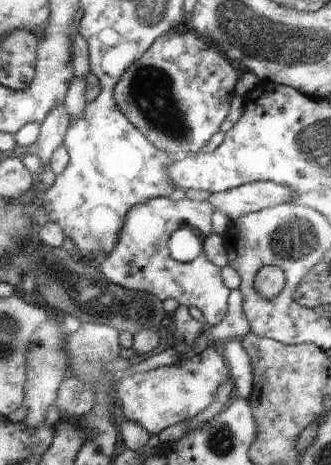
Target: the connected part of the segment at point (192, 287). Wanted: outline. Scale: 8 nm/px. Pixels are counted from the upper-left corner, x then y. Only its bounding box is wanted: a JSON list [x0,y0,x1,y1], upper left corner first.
[98,197,231,325]

